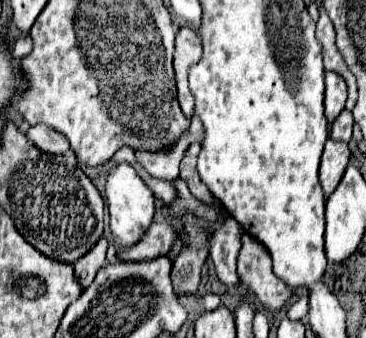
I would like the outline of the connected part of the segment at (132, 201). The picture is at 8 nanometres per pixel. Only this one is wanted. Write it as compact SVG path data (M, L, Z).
M122 163L122 165L114 167L108 173L108 179L106 179L106 203L108 203L108 211L110 211L110 231L116 237L118 245L120 247L136 245L144 237L146 229L152 225L154 195L128 163Z

